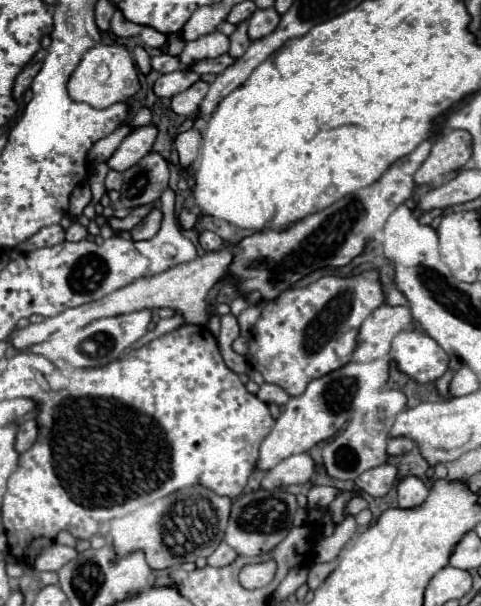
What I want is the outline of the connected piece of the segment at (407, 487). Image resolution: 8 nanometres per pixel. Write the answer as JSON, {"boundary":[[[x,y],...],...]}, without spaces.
{"boundary":[[[409,475],[409,477],[403,477],[399,483],[397,483],[397,499],[399,499],[399,507],[401,509],[409,509],[409,507],[417,507],[425,501],[429,493],[429,487],[423,479],[415,477],[415,475]]]}

